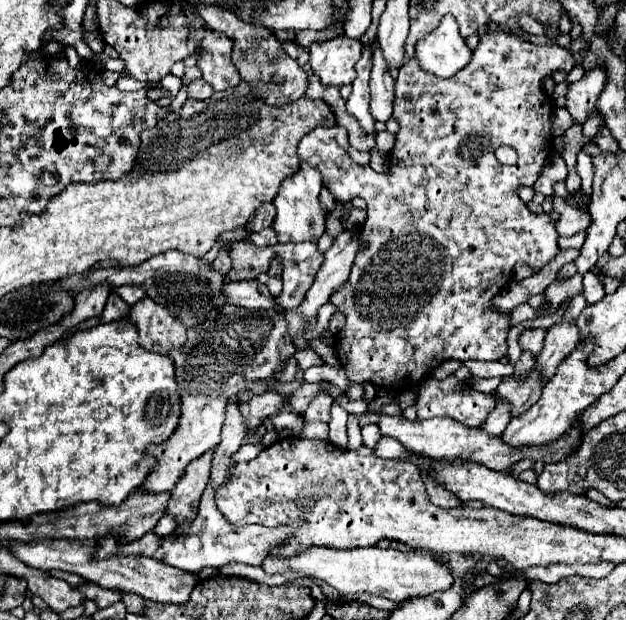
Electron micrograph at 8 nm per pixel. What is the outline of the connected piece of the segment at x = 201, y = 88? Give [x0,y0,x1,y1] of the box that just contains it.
[188,78,214,100]

